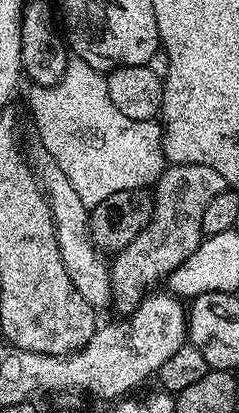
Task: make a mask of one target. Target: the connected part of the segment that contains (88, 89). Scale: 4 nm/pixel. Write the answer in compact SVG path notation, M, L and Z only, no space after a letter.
M67 60L64 75L57 83L31 90L30 113L38 128L37 140L60 163L60 171L68 175L68 183L88 207L104 203L116 191L153 186L167 168L161 124L157 120L128 119L120 112L108 96L105 76L95 66Z

